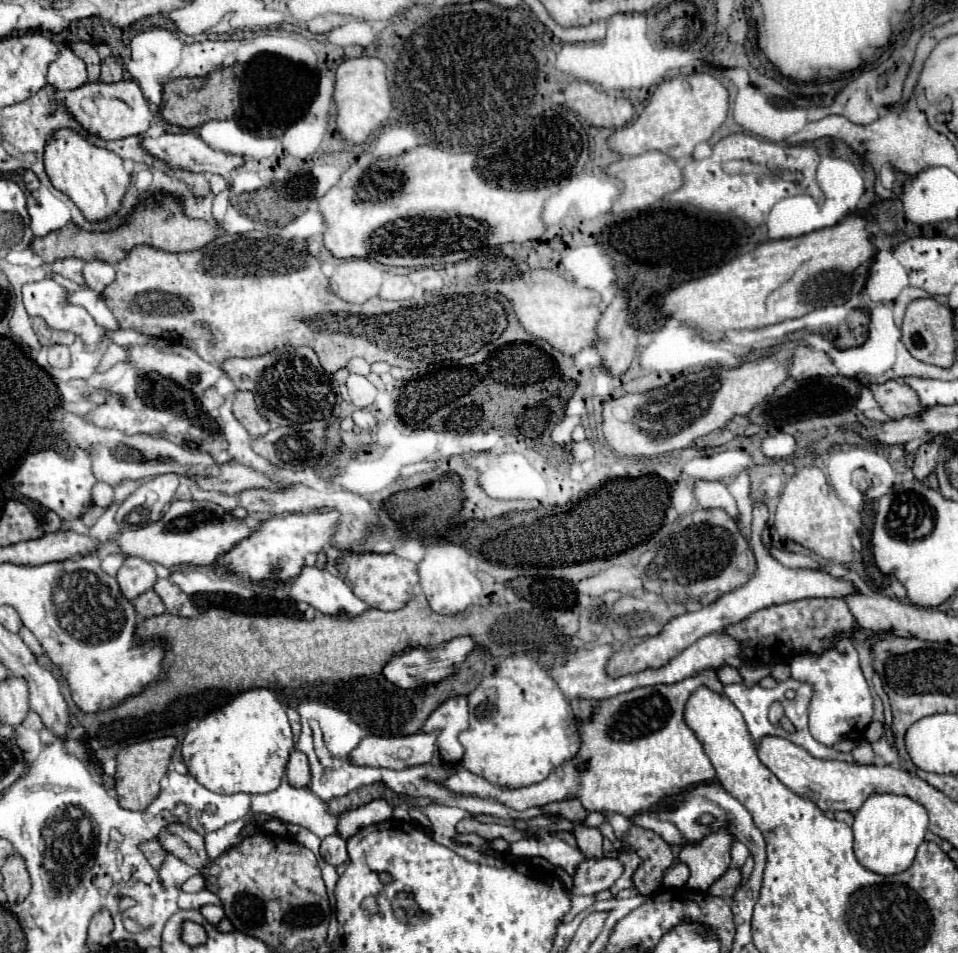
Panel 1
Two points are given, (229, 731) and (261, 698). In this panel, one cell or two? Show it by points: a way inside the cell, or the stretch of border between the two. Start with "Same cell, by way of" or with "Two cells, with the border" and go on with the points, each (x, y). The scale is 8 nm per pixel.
Same cell, by way of (240, 716)

